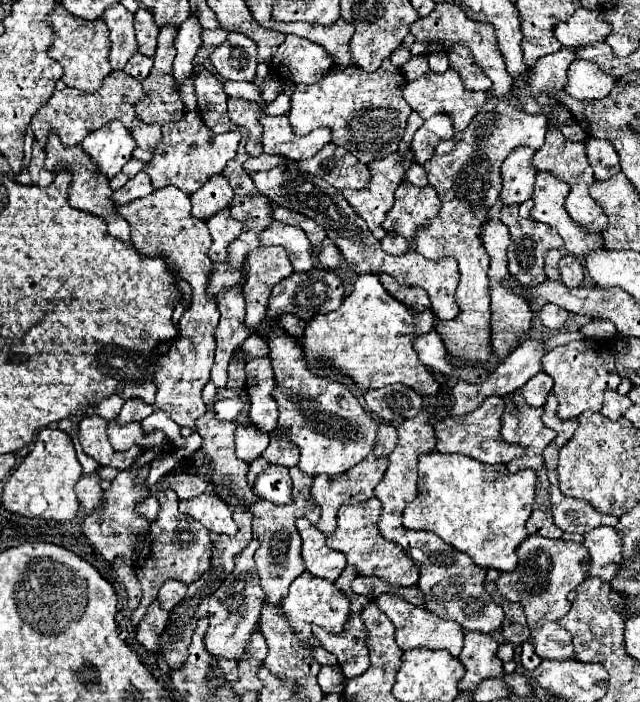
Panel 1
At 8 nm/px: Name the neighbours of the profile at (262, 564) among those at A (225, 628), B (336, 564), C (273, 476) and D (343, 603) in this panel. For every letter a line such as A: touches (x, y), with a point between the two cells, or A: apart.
A: touches (256, 569)
B: touches (300, 537)
C: touches (291, 493)
D: touches (289, 586)

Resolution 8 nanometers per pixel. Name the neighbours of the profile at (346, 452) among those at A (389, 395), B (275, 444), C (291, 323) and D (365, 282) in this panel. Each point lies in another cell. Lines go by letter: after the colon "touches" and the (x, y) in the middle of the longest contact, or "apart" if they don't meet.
A: touches (371, 414)
B: touches (292, 442)
C: touches (287, 333)
D: touches (303, 352)

